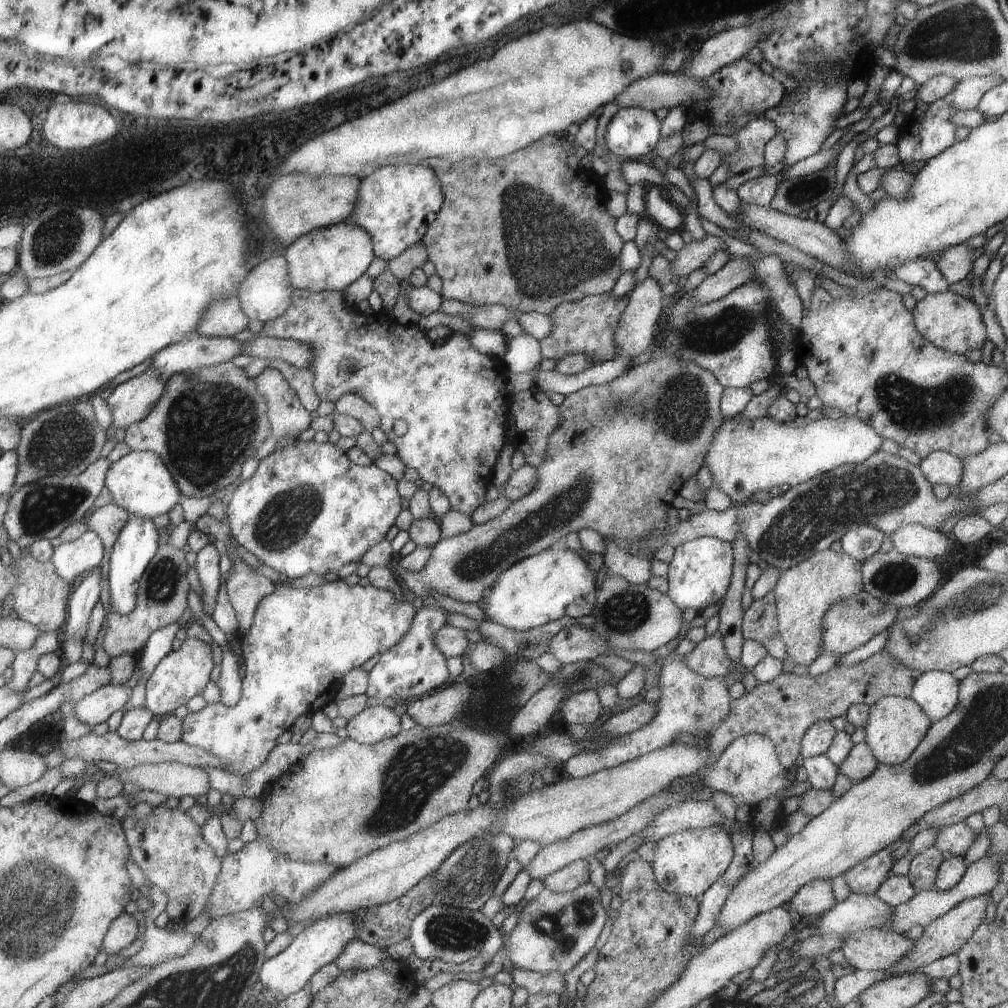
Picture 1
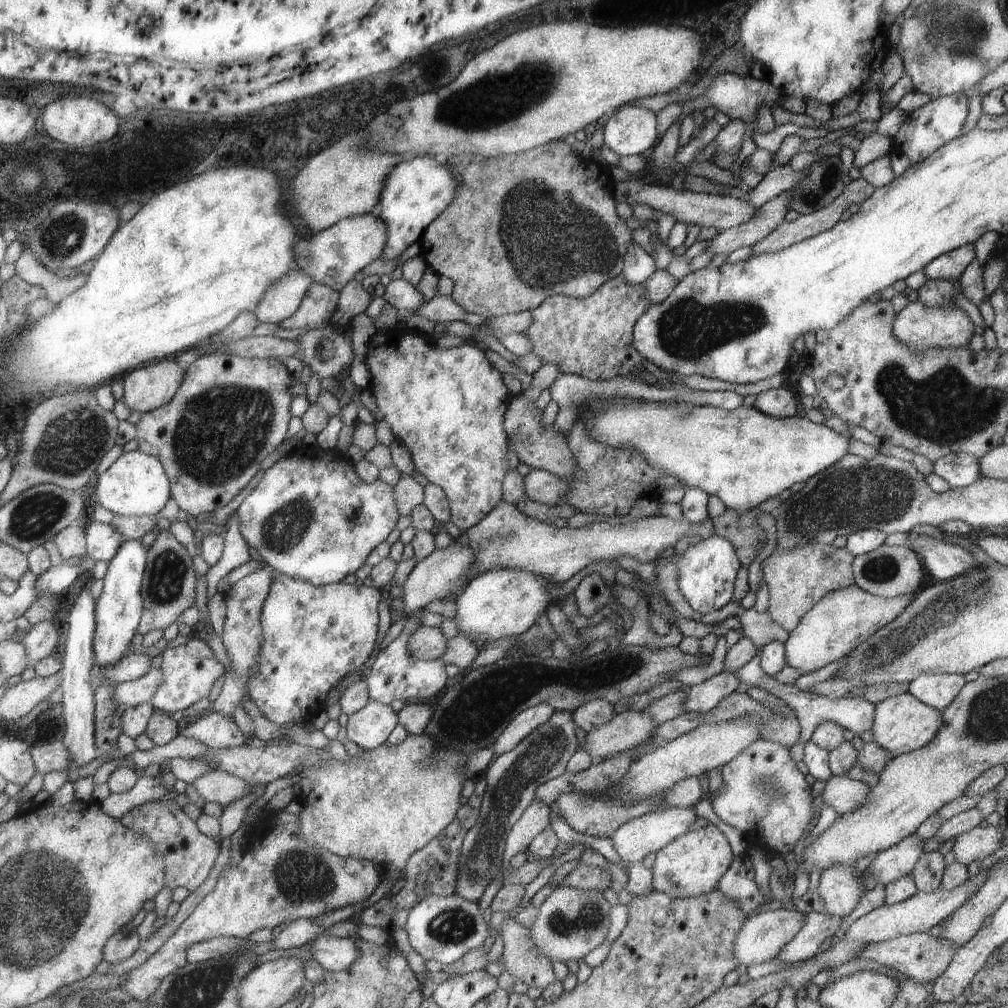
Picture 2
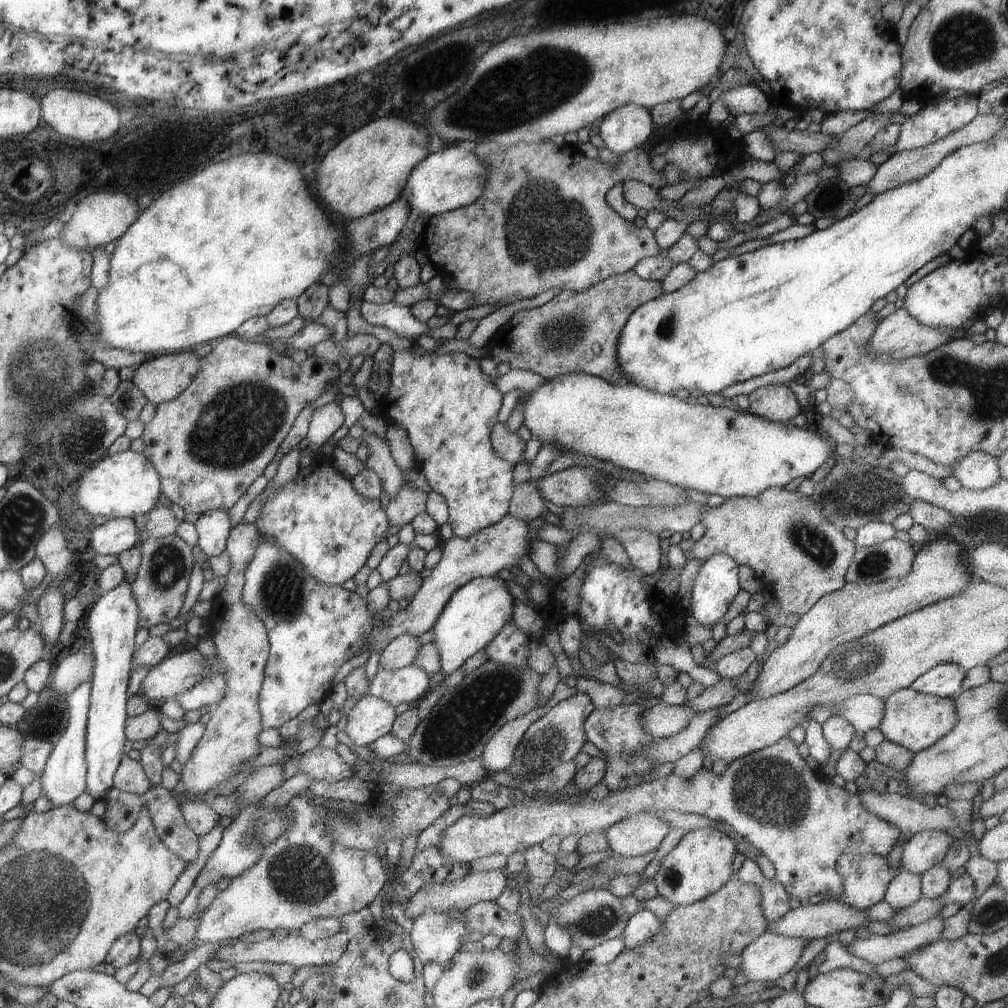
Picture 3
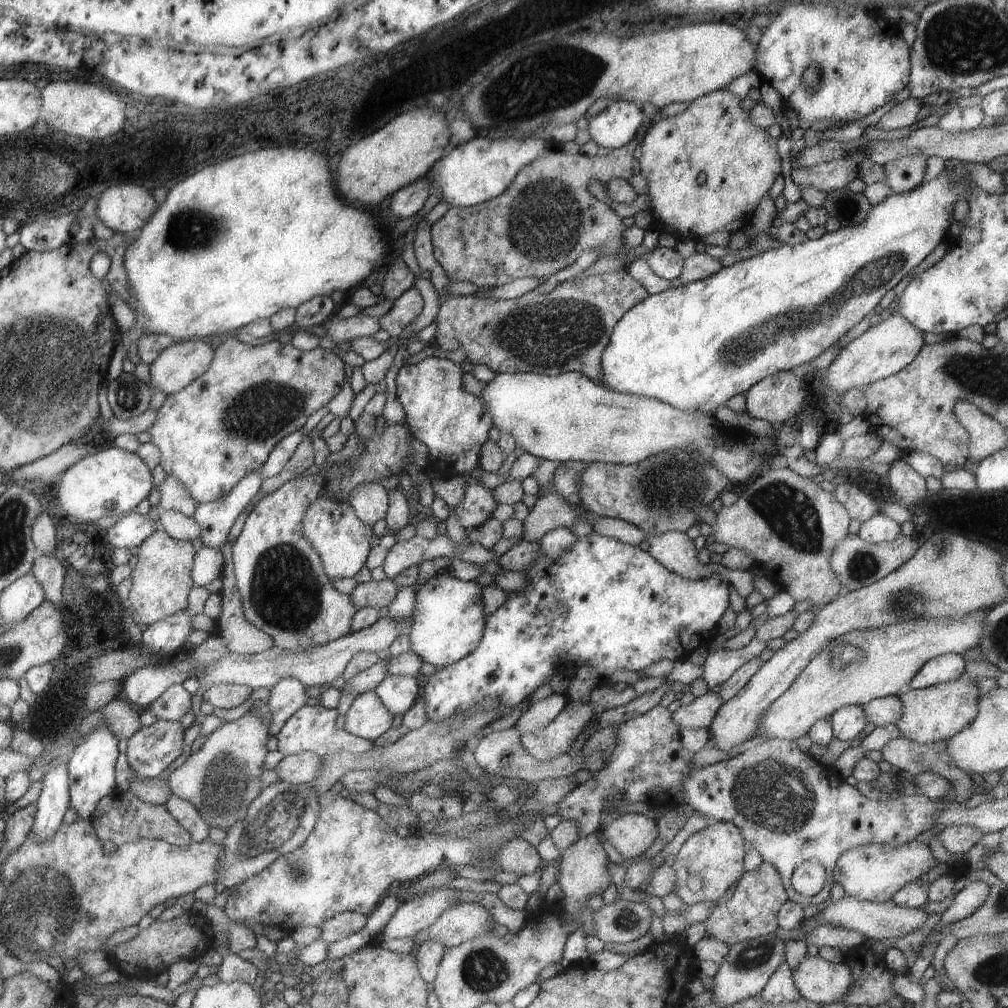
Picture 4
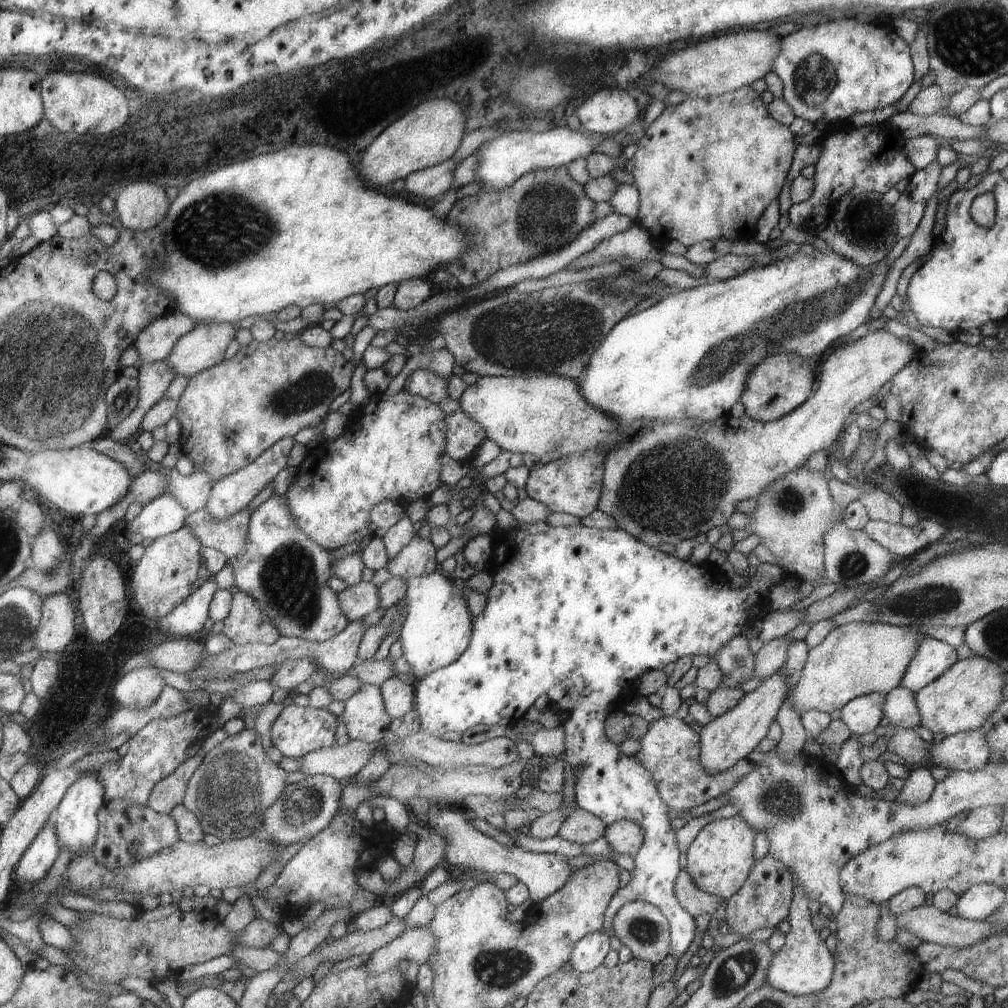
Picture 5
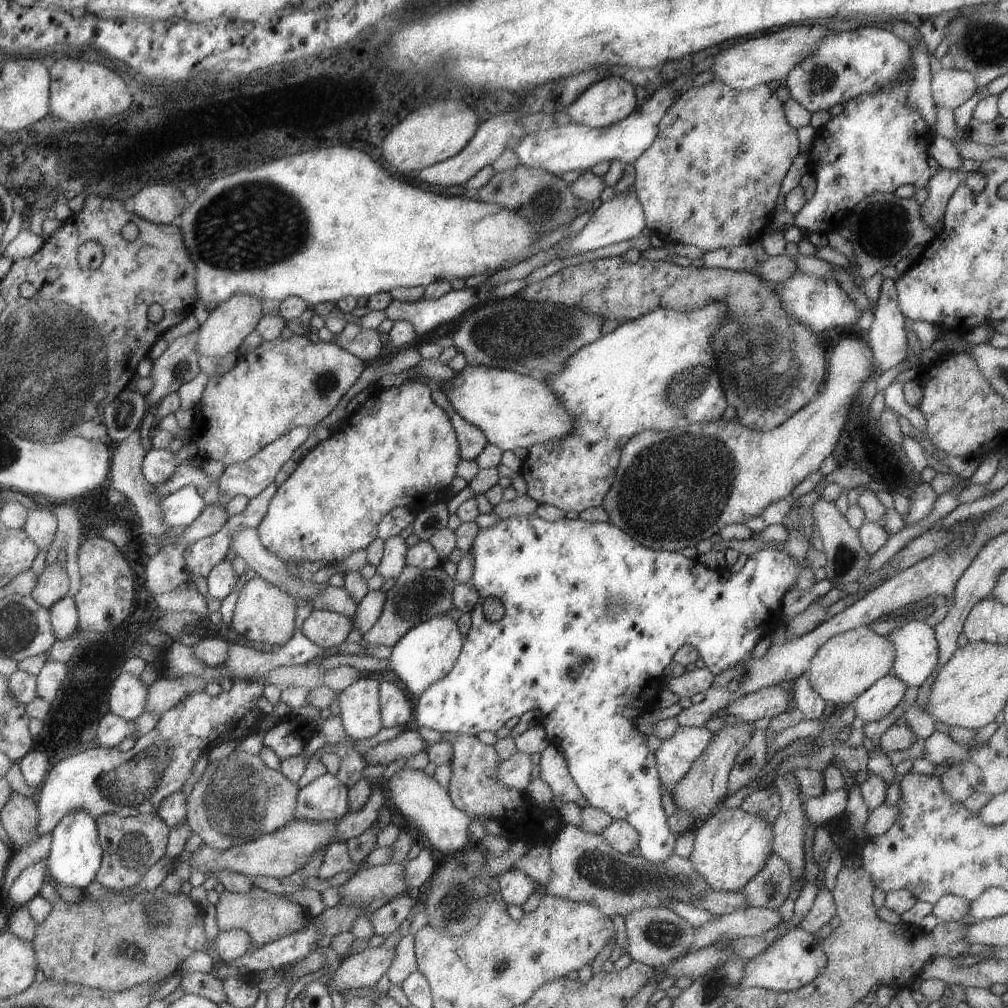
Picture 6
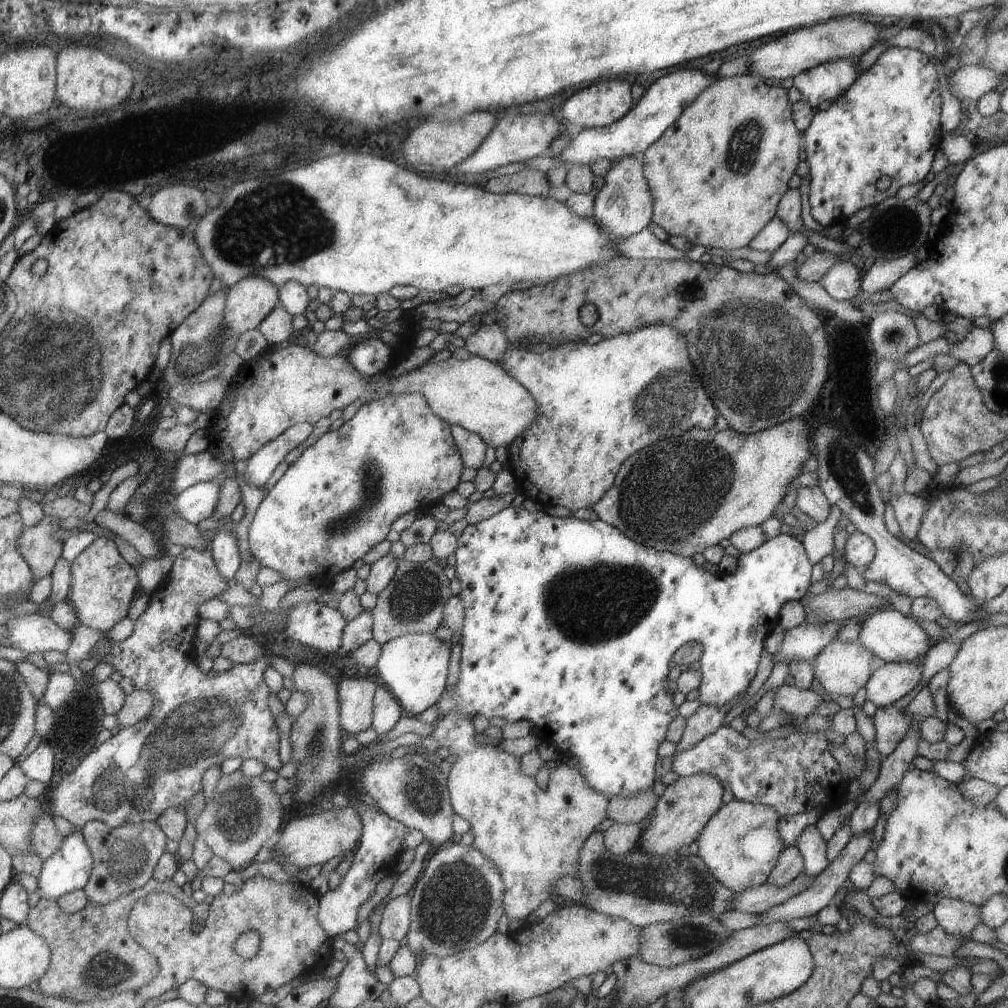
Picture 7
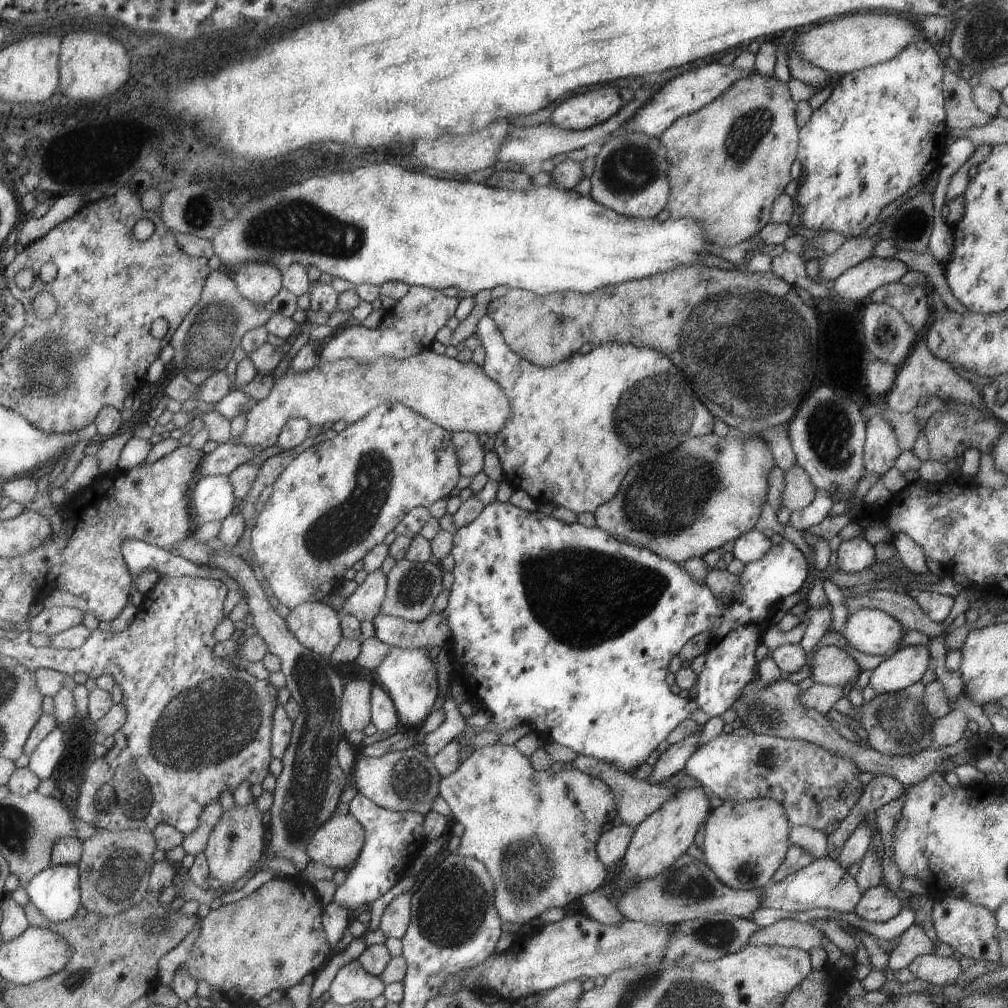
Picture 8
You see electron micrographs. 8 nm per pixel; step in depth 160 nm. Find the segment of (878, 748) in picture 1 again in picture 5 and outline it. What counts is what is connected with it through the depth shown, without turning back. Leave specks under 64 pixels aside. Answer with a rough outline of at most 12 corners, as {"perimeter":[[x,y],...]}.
{"perimeter":[[957,659],[914,693],[920,726],[945,737],[981,727],[1005,673]]}

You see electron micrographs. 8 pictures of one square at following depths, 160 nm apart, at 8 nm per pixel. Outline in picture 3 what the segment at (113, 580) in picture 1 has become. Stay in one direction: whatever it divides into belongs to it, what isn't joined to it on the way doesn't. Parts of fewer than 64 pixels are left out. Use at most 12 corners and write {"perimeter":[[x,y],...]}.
{"perimeter":[[125,581],[84,614],[94,660],[85,792],[123,758],[138,608]]}

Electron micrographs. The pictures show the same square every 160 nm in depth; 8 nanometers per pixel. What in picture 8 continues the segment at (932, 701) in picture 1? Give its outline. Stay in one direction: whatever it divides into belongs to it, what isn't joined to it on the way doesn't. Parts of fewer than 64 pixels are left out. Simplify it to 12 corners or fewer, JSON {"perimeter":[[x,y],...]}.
{"perimeter":[[848,612],[846,645],[869,656],[897,652],[907,632],[893,616]]}

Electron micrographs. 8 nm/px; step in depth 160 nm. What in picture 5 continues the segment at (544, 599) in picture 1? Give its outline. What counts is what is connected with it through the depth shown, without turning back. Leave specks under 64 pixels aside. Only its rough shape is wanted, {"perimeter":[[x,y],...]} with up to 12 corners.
{"perimeter":[[440,569],[403,579],[398,639],[418,681],[455,662],[472,616]]}

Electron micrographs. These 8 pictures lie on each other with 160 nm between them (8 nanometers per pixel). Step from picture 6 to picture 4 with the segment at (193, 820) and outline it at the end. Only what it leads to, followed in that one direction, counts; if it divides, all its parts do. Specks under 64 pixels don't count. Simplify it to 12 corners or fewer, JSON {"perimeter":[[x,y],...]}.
{"perimeter":[[248,711],[168,776],[209,828],[245,818],[265,788],[269,735]]}

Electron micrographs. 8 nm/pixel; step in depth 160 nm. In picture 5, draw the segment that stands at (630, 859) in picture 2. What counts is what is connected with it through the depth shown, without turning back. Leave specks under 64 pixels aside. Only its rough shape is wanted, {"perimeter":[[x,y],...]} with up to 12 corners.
{"perimeter":[[627,819],[604,826],[602,837],[615,853],[633,857],[644,836]]}

